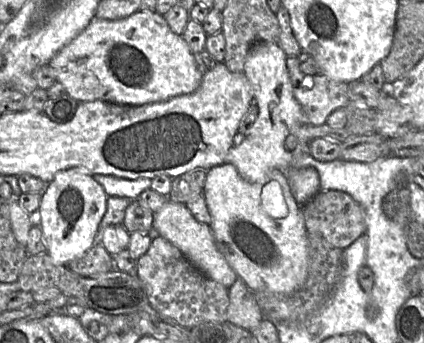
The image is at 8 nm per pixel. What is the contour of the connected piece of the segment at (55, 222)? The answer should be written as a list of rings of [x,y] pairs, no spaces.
[[[77,169],[56,173],[46,184],[41,196],[39,226],[43,233],[46,254],[55,265],[66,266],[95,245],[100,222],[106,212],[108,196],[91,175]]]

